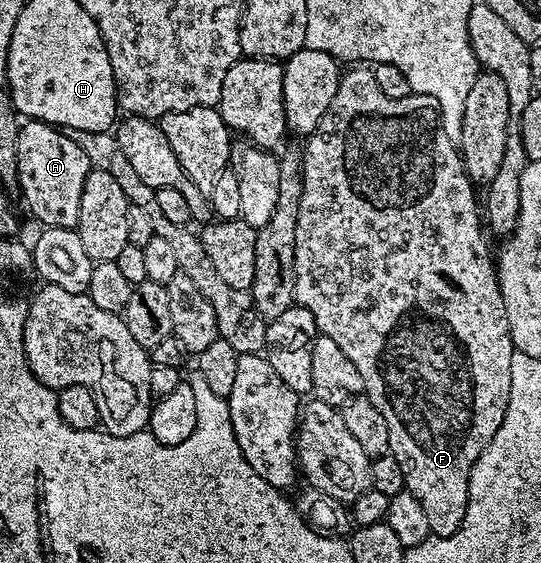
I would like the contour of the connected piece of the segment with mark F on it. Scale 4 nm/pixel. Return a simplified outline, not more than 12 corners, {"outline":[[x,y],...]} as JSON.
{"outline":[[342,72],[293,300],[456,534],[513,336],[435,99]]}

